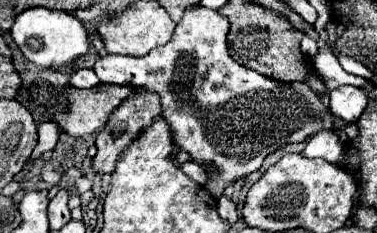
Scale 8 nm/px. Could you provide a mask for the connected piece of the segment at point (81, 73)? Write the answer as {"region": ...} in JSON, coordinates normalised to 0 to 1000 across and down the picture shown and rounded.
{"region":[[[210,296],[188,322],[188,365],[204,382],[236,382],[236,373],[252,373],[263,356],[268,356],[263,330],[241,296]]]}

